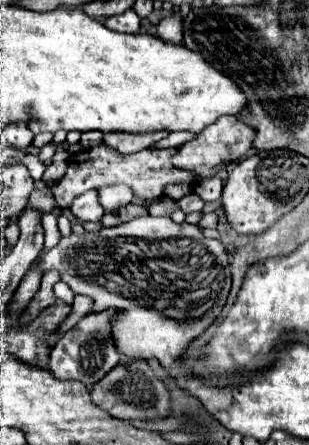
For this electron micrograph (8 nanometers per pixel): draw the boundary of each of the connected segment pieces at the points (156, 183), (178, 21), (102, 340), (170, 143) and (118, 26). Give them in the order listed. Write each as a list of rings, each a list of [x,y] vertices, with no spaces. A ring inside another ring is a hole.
[[[100,143],[100,145],[84,151],[80,157],[70,159],[66,175],[52,187],[52,193],[60,207],[70,207],[72,199],[76,195],[82,195],[84,191],[100,189],[100,187],[114,185],[114,183],[124,183],[124,185],[130,185],[130,189],[134,191],[136,197],[152,203],[154,199],[158,199],[162,195],[166,183],[172,183],[176,179],[186,179],[186,181],[196,179],[194,171],[182,171],[182,169],[176,169],[170,165],[170,159],[176,155],[176,151],[178,149],[144,149],[140,153],[120,155],[116,149]]]
[[[174,12],[170,17],[164,17],[158,25],[156,25],[156,37],[166,41],[166,43],[182,43],[183,29],[182,17],[180,12]]]
[[[104,309],[100,313],[84,315],[70,331],[66,331],[50,353],[50,371],[54,377],[66,381],[76,379],[82,381],[86,387],[100,381],[116,363],[122,361],[122,353],[116,349],[112,339],[112,321],[118,317],[116,309]]]
[[[174,131],[168,137],[164,137],[160,145],[154,145],[154,147],[180,147],[180,145],[184,145],[186,141],[190,141],[194,137],[196,135],[192,131]]]
[[[128,9],[128,11],[120,13],[120,15],[108,17],[104,25],[108,29],[112,29],[112,31],[118,31],[118,33],[138,33],[138,29],[140,29],[140,17],[136,15],[134,9]]]

